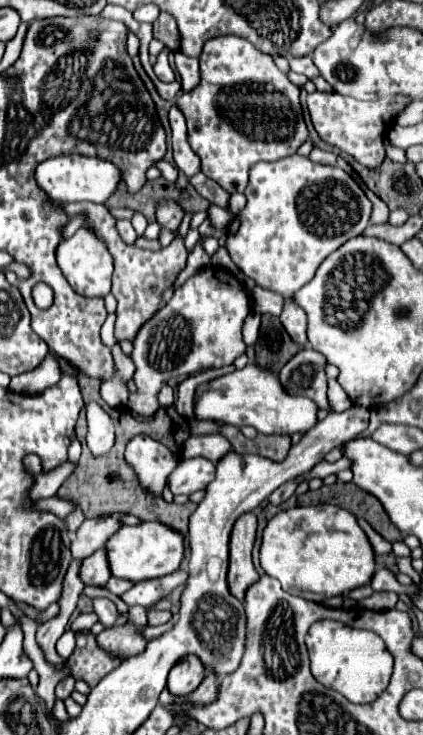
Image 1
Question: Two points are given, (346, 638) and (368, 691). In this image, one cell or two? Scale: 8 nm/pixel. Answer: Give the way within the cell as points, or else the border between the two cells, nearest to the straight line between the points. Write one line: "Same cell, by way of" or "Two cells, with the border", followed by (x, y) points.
Same cell, by way of (358, 665)

